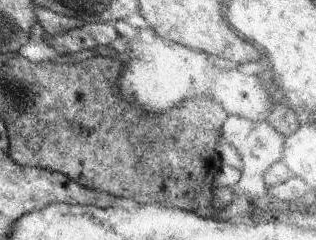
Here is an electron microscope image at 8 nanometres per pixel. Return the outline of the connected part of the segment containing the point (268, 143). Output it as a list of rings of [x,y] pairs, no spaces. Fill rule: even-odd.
[[[228,115],[226,118],[222,126],[223,140],[235,146],[235,150],[239,152],[243,161],[241,177],[231,187],[234,199],[252,201],[254,198],[263,198],[267,195],[268,188],[265,186],[263,175],[273,162],[281,158],[281,152],[283,152],[283,134],[276,129],[273,121],[252,121],[237,115]]]

